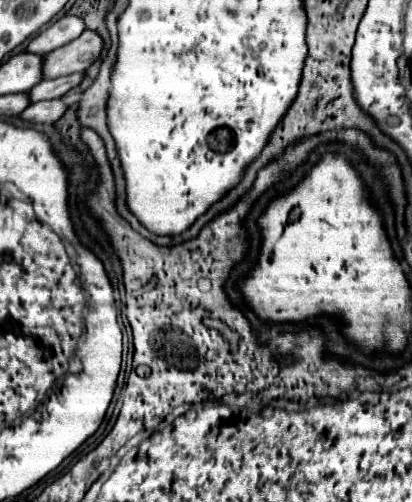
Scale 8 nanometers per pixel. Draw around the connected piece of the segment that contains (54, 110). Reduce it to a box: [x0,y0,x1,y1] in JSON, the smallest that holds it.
[18,99,66,123]

